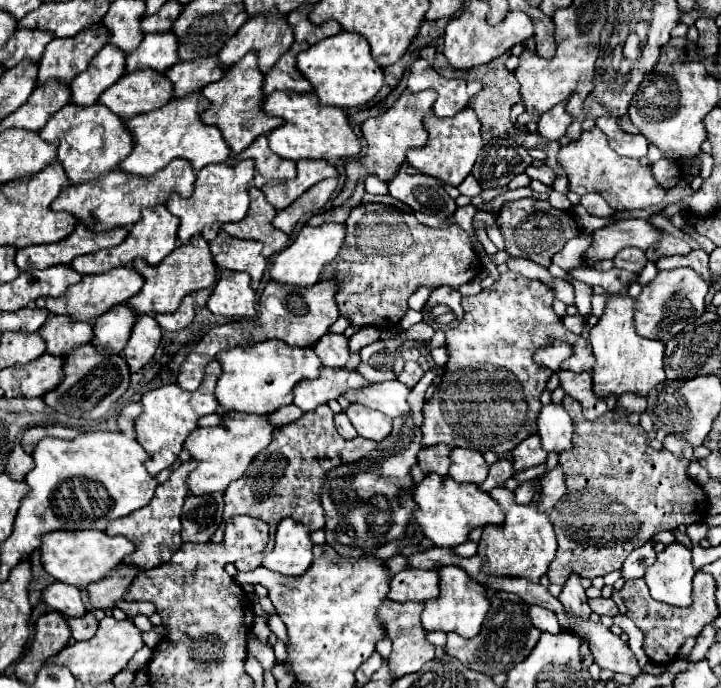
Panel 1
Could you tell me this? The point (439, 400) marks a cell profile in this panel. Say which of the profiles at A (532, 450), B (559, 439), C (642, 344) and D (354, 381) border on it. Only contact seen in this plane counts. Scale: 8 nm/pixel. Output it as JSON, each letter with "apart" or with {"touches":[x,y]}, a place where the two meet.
{"A":{"touches":[522,441]},"B":{"touches":[537,419]},"C":{"touches":[593,355]},"D":"apart"}

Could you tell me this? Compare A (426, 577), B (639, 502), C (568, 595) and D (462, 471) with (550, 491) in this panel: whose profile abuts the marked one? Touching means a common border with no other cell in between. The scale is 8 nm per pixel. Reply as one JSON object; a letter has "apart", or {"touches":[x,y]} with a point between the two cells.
{"A":"apart","B":{"touches":[565,487]},"C":"apart","D":"apart"}

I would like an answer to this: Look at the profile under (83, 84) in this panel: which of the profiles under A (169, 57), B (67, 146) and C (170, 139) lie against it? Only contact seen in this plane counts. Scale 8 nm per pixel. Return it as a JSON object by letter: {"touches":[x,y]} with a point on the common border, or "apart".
{"A":{"touches":[125,63]},"B":{"touches":[83,105]},"C":"apart"}

